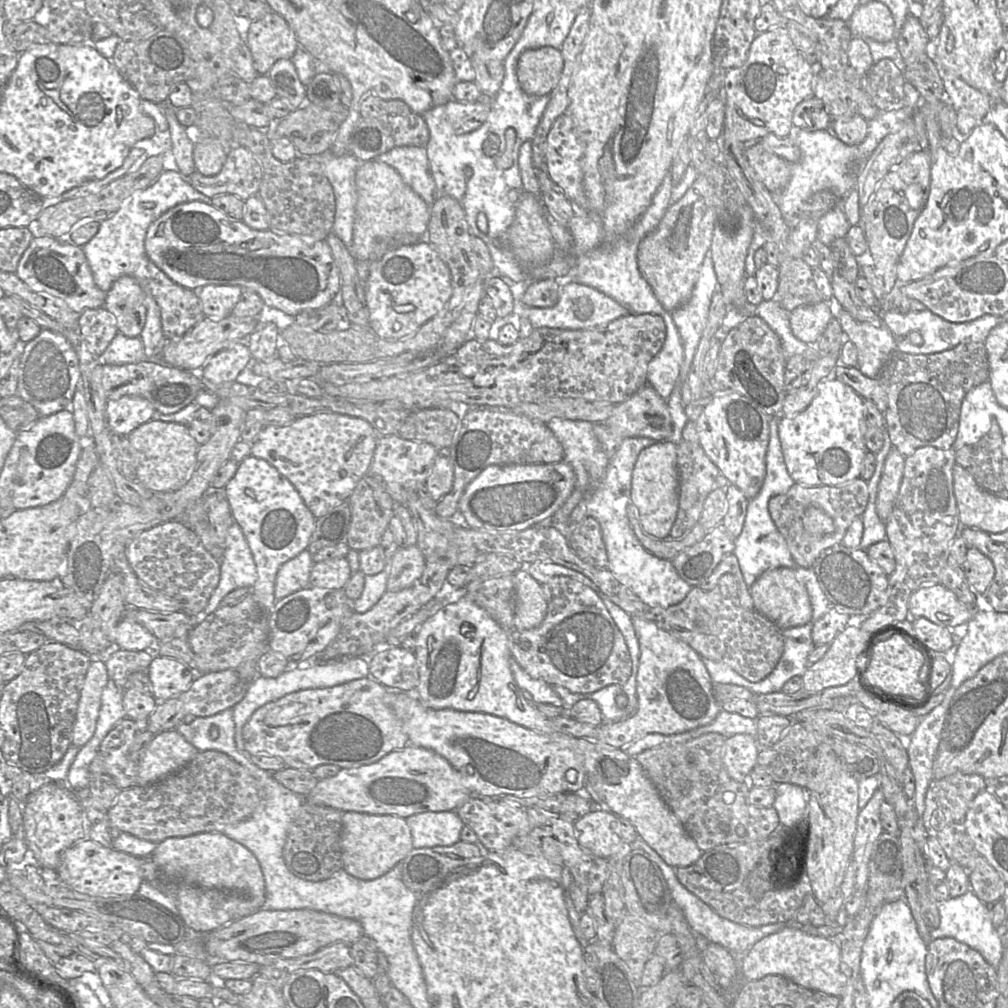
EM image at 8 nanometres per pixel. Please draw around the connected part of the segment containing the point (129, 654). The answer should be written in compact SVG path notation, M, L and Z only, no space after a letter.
M113 648L103 659L109 679L120 689L126 689L126 681L130 674L148 671L148 667L156 655L150 650L130 651Z

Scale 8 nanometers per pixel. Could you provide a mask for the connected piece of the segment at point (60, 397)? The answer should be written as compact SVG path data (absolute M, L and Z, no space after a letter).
M42 329L36 338L24 344L16 395L31 404L40 418L69 409L79 380L78 356L63 335Z

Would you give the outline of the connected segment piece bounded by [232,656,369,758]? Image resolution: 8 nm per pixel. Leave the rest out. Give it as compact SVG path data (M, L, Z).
M366 656L338 658L324 662L311 662L303 666L289 667L286 671L275 678L266 678L258 675L248 684L244 698L236 704L233 709L235 722L235 743L237 749L250 758L250 754L244 750L243 727L251 718L253 713L263 705L278 700L283 696L309 688L327 688L344 684L356 679L369 676L368 659Z

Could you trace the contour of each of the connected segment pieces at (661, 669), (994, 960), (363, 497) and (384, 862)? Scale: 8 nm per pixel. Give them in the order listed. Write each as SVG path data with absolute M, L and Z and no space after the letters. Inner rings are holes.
M631 618L640 650L636 676L637 708L621 721L602 723L598 742L625 749L649 733L673 735L711 723L722 709L713 695L713 682L701 656L652 621Z
M969 890L959 897L950 897L938 902L938 910L941 922L938 928L931 931L931 938L954 938L979 952L997 970L1003 956L1003 941L998 929L992 923L989 906Z
M366 474L357 483L347 501L351 510L351 521L345 542L349 548L362 551L379 546L396 505L383 481L374 475Z
M343 812L342 862L345 872L362 880L374 880L400 863L413 849L412 835L406 820L396 815L373 815Z

